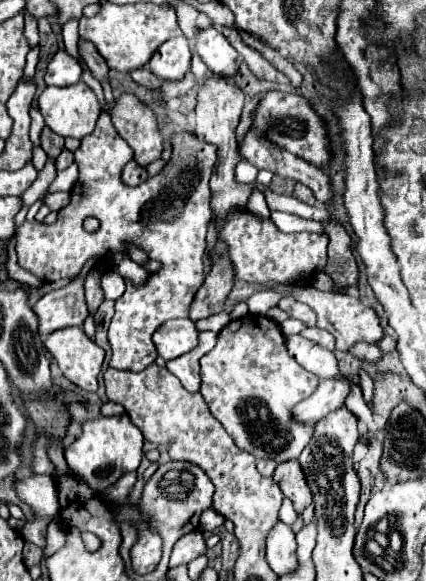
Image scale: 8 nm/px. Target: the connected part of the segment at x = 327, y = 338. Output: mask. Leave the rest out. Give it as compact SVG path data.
M316 326L314 328L306 328L300 334L304 338L308 338L308 340L312 340L312 342L324 346L326 350L334 350L334 336L330 332L326 332L326 330L322 330L322 328L316 328Z

